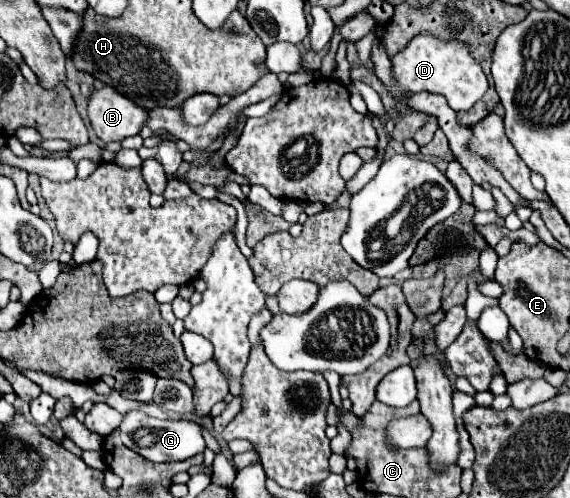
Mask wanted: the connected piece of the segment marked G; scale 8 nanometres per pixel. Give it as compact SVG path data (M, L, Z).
M130 411L120 423L120 429L122 429L122 443L152 463L186 461L198 453L204 453L206 449L202 427L196 421L188 419L154 419L142 411Z

